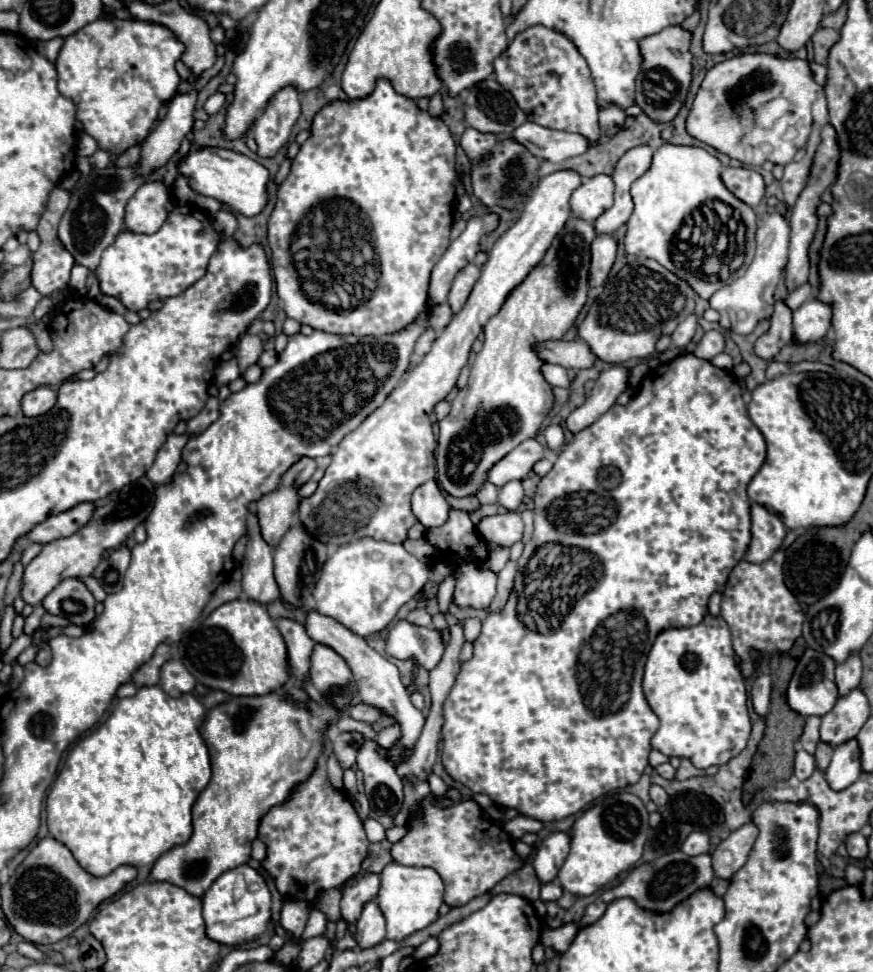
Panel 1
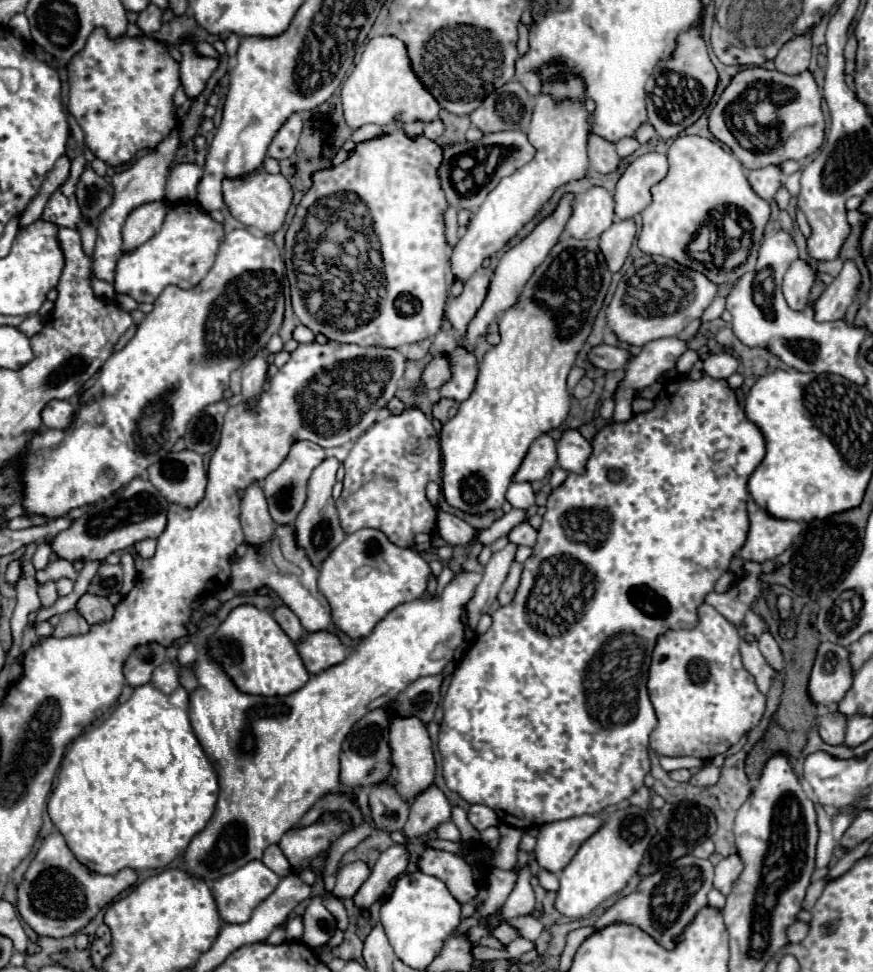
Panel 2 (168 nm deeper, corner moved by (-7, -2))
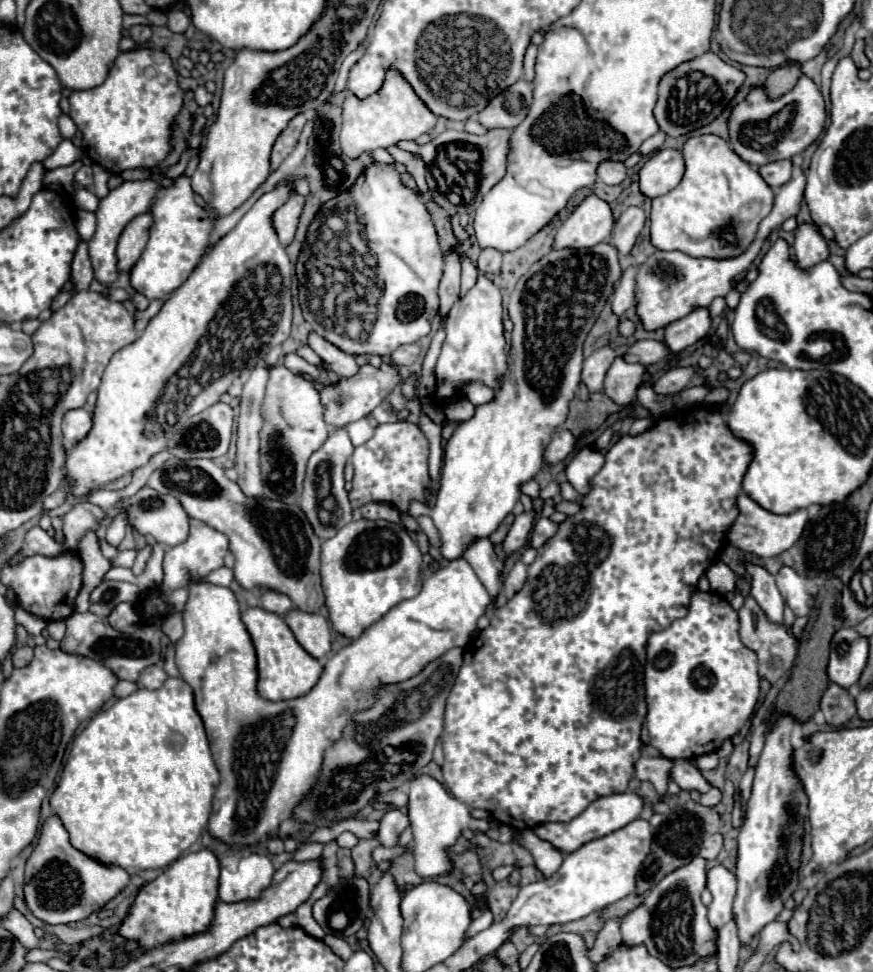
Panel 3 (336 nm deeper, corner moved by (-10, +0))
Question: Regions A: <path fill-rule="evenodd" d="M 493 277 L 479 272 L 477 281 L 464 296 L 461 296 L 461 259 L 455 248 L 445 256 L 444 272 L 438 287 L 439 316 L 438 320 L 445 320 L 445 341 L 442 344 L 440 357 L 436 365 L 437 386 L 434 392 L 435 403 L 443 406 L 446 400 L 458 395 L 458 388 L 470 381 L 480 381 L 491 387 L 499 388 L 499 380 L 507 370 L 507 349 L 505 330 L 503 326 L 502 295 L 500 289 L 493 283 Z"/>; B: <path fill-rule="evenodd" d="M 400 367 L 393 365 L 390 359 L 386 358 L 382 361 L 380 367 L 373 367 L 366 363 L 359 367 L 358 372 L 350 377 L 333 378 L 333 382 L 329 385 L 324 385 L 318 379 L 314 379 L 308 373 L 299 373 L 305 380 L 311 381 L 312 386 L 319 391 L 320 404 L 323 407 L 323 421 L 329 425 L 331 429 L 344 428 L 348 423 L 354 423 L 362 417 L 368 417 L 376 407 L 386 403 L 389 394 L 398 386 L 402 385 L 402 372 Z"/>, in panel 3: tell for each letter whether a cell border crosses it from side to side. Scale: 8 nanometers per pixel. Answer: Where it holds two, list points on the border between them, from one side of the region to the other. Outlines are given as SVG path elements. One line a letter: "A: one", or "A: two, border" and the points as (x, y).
A: two, border (461, 296), (451, 306), (446, 320)
B: one

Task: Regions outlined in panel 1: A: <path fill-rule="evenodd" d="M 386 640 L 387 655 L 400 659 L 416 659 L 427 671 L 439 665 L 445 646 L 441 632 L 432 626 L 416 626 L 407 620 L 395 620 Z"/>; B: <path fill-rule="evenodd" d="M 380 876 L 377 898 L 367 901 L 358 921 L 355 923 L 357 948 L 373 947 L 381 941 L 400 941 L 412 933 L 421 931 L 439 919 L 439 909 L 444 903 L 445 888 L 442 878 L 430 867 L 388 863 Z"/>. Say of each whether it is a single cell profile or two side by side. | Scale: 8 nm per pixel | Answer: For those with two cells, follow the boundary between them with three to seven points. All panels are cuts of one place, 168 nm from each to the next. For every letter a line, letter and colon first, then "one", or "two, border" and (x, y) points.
A: one
B: two, border (377, 898), (377, 904), (384, 918), (385, 939)

